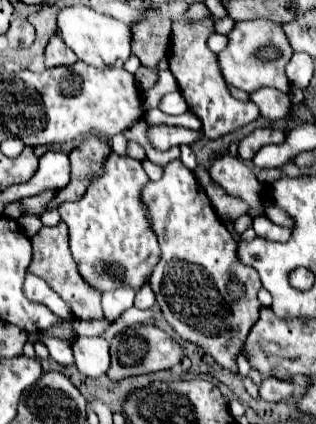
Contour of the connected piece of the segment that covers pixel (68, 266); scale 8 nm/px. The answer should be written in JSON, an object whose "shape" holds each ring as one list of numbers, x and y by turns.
{"shape":[[61,220,57,226,47,228,43,226,33,238,33,262,29,264,29,274,35,274,39,278,43,278,63,300,65,304,71,308,71,312,75,314,75,318,79,320,103,320,105,314,101,310,101,290,89,286,85,282,85,278,81,278,77,264,73,262,71,250,69,250,69,228,65,226,65,222]]}

